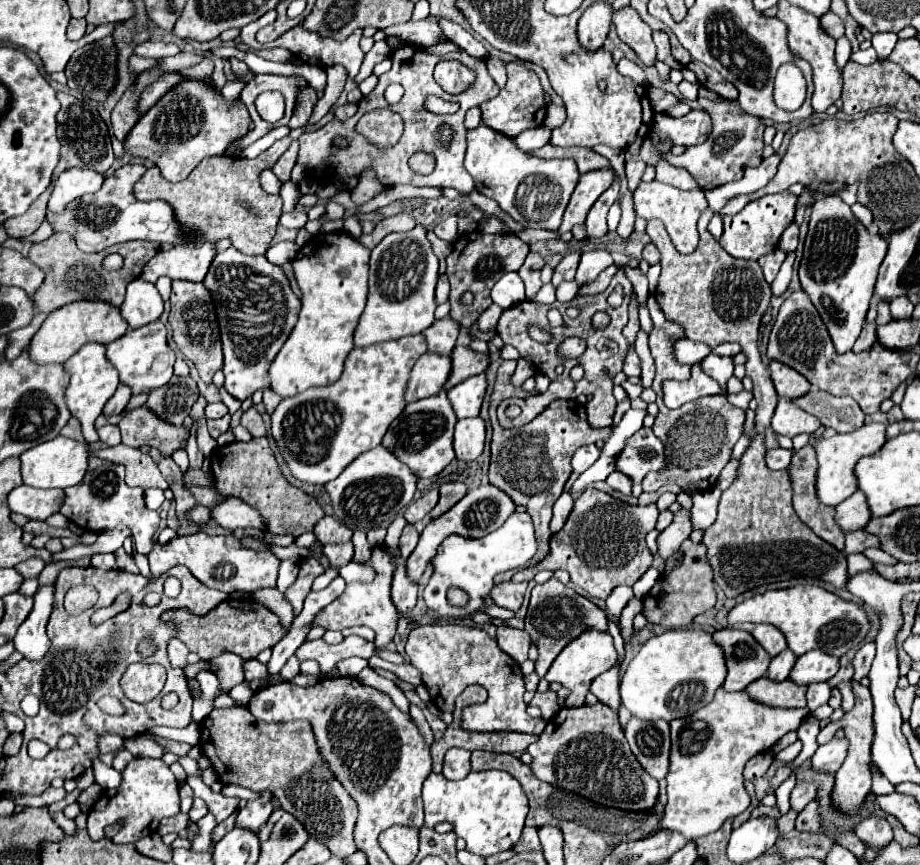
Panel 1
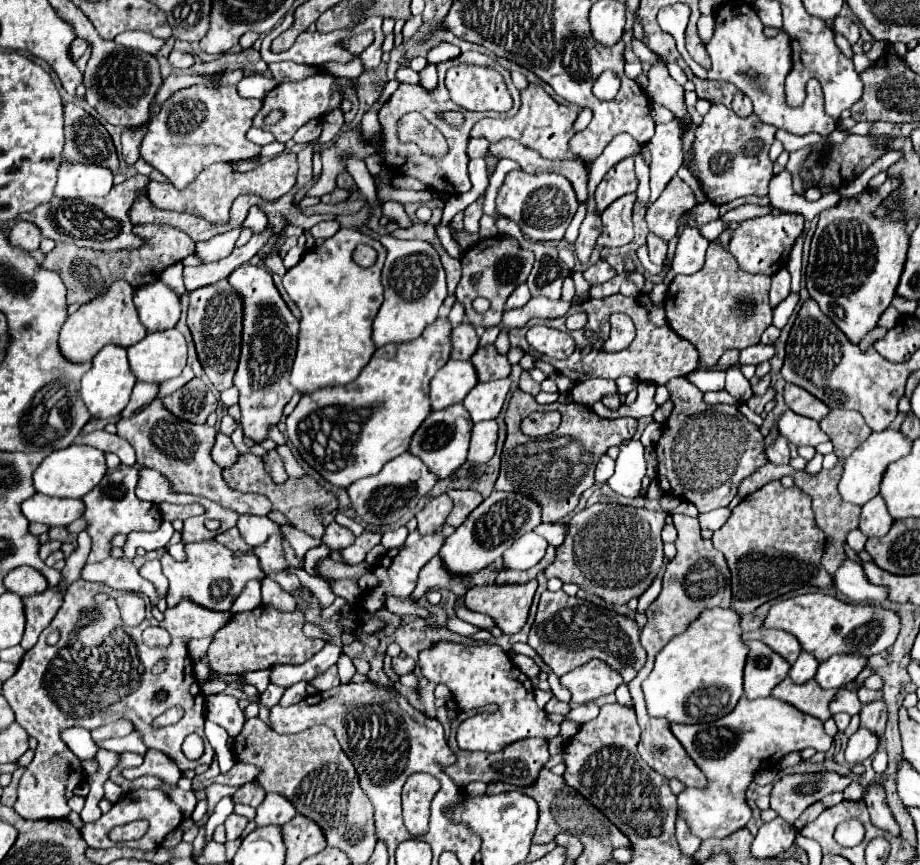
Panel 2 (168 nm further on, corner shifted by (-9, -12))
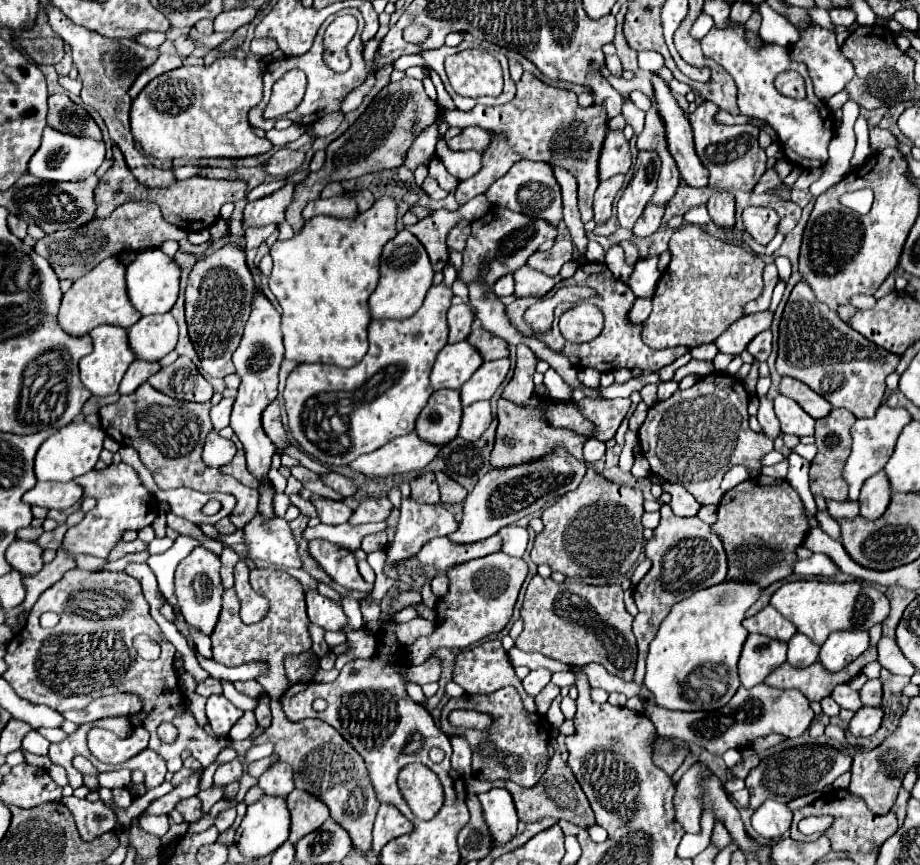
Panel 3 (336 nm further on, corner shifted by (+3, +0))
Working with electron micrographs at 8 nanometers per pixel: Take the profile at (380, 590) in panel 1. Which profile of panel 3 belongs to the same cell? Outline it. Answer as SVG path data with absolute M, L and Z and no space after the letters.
M412 496L402 498L400 522L392 548L388 548L388 562L396 564L410 556L436 536L448 536L458 530L458 522L442 504L420 504Z

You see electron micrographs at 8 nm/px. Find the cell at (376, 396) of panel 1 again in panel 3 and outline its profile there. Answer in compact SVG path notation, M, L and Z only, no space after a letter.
M444 282L432 286L422 308L404 320L372 320L368 328L370 348L362 362L352 368L328 364L298 364L286 380L284 404L288 410L288 426L300 448L322 464L350 464L362 454L374 452L396 436L410 434L416 428L416 418L432 396L430 372L438 352L448 344L446 312L452 304L452 290Z

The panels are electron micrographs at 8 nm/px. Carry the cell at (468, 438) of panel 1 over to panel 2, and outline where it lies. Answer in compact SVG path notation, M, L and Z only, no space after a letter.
M496 420L474 424L468 460L476 462L476 464L484 464L486 460L490 460L494 456L494 450L496 450L496 440L498 440Z

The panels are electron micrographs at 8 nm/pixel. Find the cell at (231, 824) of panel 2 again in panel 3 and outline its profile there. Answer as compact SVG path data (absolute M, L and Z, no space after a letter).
M228 808L228 810L220 812L218 818L216 818L216 828L218 828L218 832L228 830L228 828L234 824L234 818L236 818L236 808Z

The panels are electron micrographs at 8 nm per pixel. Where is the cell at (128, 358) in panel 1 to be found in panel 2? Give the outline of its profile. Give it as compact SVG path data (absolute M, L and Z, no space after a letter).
M176 328L146 334L138 344L128 348L128 364L138 382L162 384L162 382L182 374L182 370L186 366L186 340Z

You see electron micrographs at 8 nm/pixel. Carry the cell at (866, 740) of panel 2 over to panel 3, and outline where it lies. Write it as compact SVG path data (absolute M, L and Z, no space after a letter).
M864 706L854 714L848 730L852 732L852 736L872 736L880 728L882 718L884 718L882 706L876 706L876 708Z

